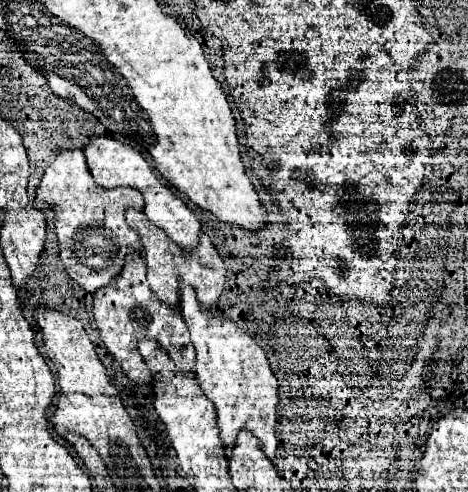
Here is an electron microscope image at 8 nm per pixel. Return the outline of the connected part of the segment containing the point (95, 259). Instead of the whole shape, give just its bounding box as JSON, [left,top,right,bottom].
[37,149,143,293]

